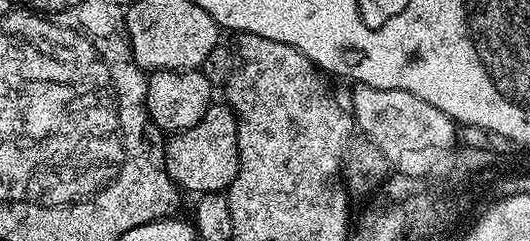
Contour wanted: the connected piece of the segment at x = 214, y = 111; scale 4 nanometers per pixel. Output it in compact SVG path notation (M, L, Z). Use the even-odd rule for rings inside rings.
M227 105L213 106L207 115L202 117L198 125L180 133L173 134L166 143L166 162L168 176L177 188L185 192L196 187L196 170L200 170L200 191L227 192L228 187L235 181L240 171L240 149L238 143L238 125L236 113ZM184 139L188 144L184 147ZM184 151L188 156L184 159Z

